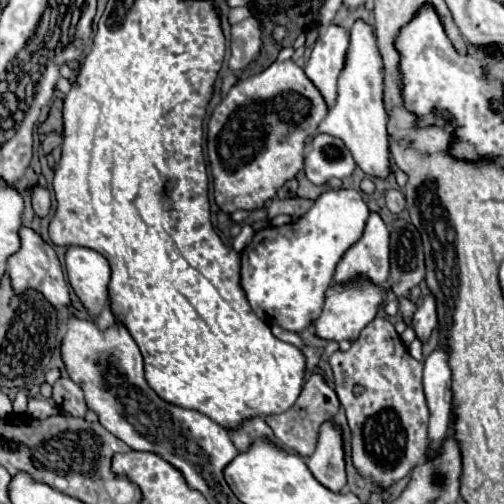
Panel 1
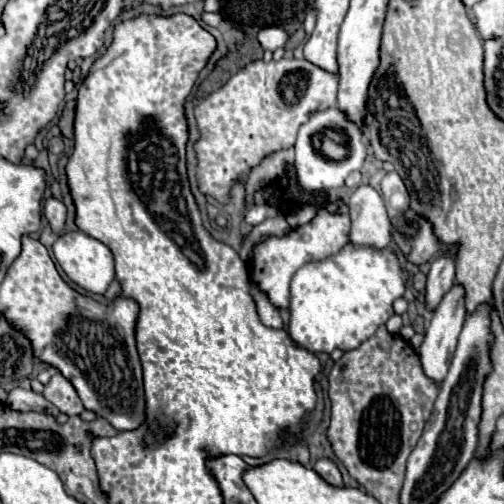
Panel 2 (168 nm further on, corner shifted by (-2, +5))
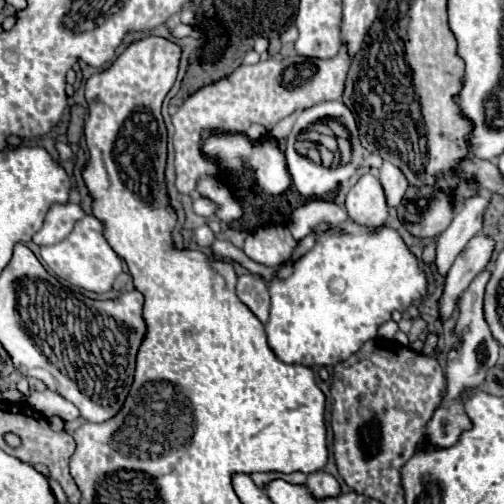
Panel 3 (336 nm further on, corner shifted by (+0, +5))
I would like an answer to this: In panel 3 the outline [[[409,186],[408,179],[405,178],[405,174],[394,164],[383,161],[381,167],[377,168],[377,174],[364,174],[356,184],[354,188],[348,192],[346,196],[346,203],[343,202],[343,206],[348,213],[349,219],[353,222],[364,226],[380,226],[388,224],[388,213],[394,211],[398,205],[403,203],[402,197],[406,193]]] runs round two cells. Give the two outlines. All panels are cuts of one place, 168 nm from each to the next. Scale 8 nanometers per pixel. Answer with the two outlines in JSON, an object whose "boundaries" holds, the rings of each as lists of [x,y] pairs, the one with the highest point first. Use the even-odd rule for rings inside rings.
{"boundaries":[[[[383,161],[381,167],[377,168],[377,174],[384,189],[390,211],[394,211],[398,205],[403,203],[402,197],[409,186],[405,174],[394,164]]],[[[364,174],[354,188],[348,192],[343,206],[349,219],[364,226],[380,226],[388,224],[388,207],[384,189],[378,174]]]]}

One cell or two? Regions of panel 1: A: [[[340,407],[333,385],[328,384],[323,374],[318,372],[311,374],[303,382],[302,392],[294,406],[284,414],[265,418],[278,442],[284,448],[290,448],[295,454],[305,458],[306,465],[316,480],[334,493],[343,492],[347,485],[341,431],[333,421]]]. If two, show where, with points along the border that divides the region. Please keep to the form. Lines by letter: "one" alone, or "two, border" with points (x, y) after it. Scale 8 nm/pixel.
A: two, border (333, 421), (327, 421), (319, 428), (315, 448), (305, 458)

